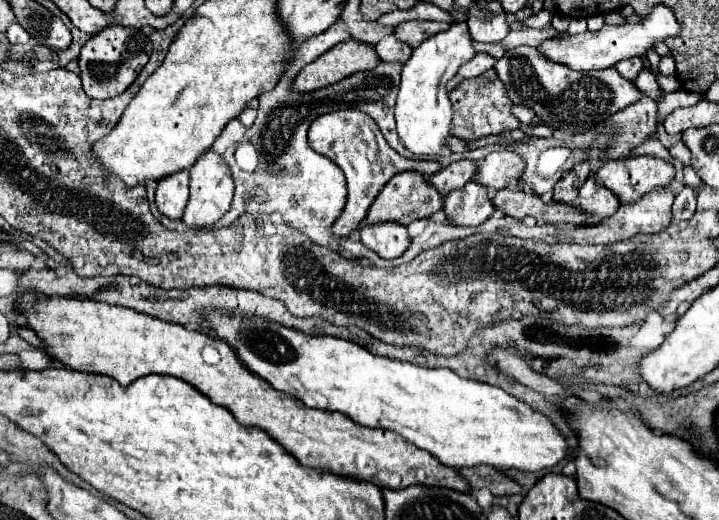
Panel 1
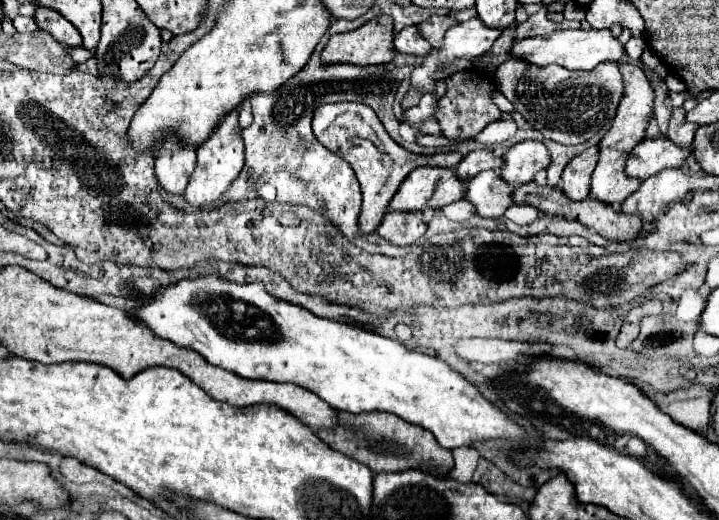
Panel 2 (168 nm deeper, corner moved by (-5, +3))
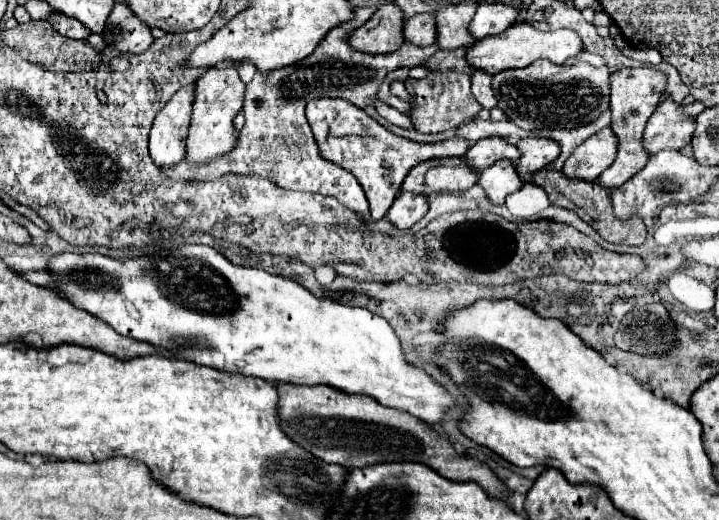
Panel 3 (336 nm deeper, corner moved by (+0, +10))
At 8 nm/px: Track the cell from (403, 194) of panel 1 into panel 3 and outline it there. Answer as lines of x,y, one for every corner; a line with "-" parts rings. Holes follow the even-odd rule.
461,157
429,159
409,171
401,191
423,195
429,195
431,191
467,191
477,183
477,177
479,173
475,169
469,169
465,159

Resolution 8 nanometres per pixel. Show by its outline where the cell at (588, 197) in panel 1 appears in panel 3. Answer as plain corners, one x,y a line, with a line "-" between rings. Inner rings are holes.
653,67
621,69
611,75
611,95
609,95
609,109
613,113
611,129
619,137
619,153
615,163
609,169
605,169
601,177
597,179
597,183
601,183
603,187
607,189
619,187
645,167
649,153
645,153
645,147
643,147
643,131
655,107
659,105
659,97
663,95
665,85
667,85
667,75

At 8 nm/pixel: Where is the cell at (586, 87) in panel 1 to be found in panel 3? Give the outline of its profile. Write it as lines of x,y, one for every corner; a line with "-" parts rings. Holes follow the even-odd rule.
581,51
571,65
555,65
547,59
533,61
523,69
507,69
493,75
497,107
521,129
573,129
587,125
609,109
609,69
599,55

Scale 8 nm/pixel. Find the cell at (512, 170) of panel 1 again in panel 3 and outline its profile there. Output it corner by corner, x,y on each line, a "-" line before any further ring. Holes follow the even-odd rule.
527,137
517,143
521,149
521,159
517,161
517,171
519,175
531,175
547,167
551,161
555,161
561,153
561,147
553,139
537,139
537,137

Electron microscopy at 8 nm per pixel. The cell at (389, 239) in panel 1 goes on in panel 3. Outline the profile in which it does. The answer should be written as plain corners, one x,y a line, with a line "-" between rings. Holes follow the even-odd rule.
399,193
391,209
387,211
387,219
395,223
399,229
411,229
429,209
427,197
419,193

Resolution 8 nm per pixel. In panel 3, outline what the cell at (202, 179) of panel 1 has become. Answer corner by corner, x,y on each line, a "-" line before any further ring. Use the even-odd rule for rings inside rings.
211,67
207,69
195,83
195,101
193,101
193,117
187,137
187,159
191,163
211,161
219,155
225,155
233,149
235,143
235,129
233,119
243,107
243,95
245,95
245,83
239,79
239,73
235,67

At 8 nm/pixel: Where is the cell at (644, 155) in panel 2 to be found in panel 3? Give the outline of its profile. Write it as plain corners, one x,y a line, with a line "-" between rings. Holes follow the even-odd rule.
667,97
651,115
645,129
645,149
653,155
663,149
681,149
691,143
695,119
683,113
683,107

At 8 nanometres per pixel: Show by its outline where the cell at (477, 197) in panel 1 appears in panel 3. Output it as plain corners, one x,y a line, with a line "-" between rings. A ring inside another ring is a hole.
501,159
495,165
491,165
489,169
479,171
479,185
485,189
487,197
493,203
503,205
505,197
509,193
515,193
523,187
523,179
519,177
519,173
515,169
515,161

